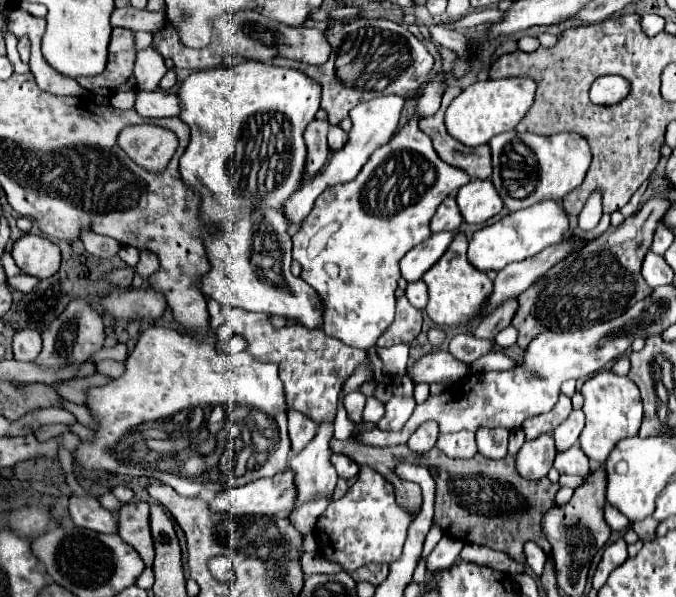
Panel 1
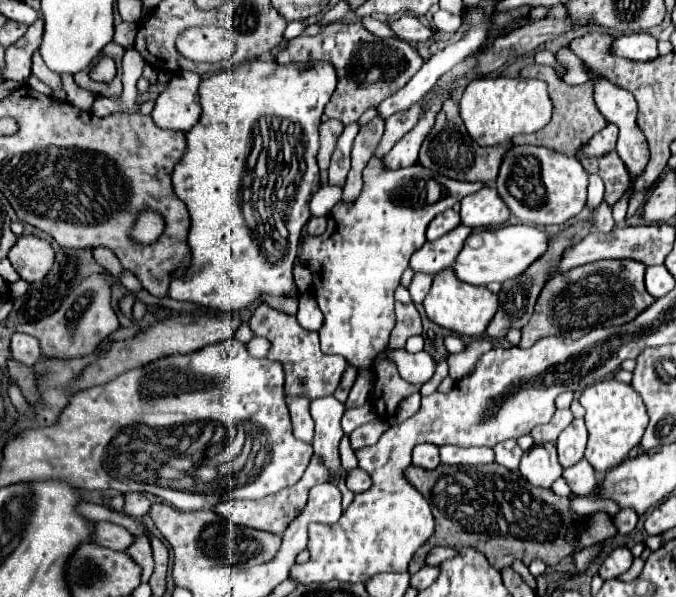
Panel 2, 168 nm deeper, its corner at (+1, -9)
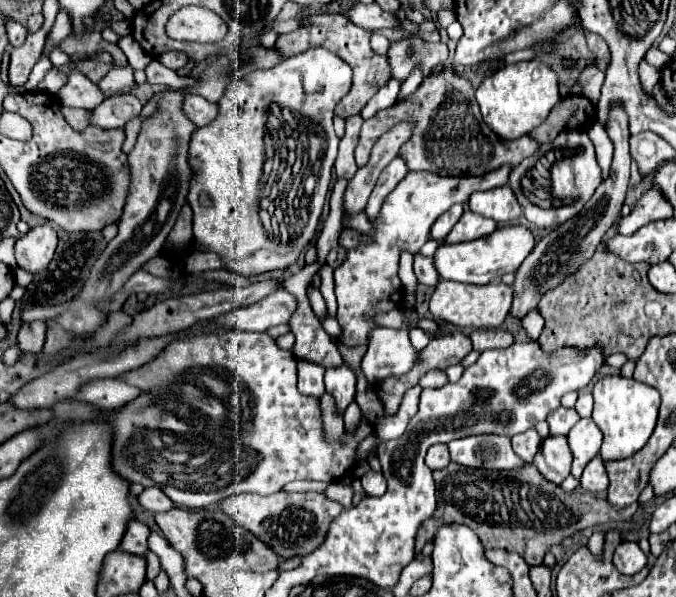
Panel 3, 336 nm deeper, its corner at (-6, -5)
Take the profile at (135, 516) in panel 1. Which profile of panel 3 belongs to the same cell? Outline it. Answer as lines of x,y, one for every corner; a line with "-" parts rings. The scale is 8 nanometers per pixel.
151,550
145,554
145,560
147,560
147,580
153,580
157,576
157,572
161,570
161,564
159,564
159,558
157,554
153,554

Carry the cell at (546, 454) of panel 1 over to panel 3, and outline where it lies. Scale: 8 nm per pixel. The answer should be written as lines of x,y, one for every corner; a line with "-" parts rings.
547,436
533,460
537,470
553,484
561,484
571,472
571,450
565,436

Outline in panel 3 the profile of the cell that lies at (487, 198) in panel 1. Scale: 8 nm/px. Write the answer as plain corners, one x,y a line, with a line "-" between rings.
499,186
487,192
475,192
469,198
469,208
475,214
497,220
499,224
517,220
521,216
521,206
517,204
517,198
513,196
513,190
509,186

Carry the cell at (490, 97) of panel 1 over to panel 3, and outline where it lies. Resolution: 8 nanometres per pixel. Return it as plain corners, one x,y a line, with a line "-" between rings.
539,60
507,64
479,84
475,98
485,124
489,124
489,128
493,128
493,132
497,132
497,136
503,140
515,140
547,120
551,108
561,100
559,78
547,64

